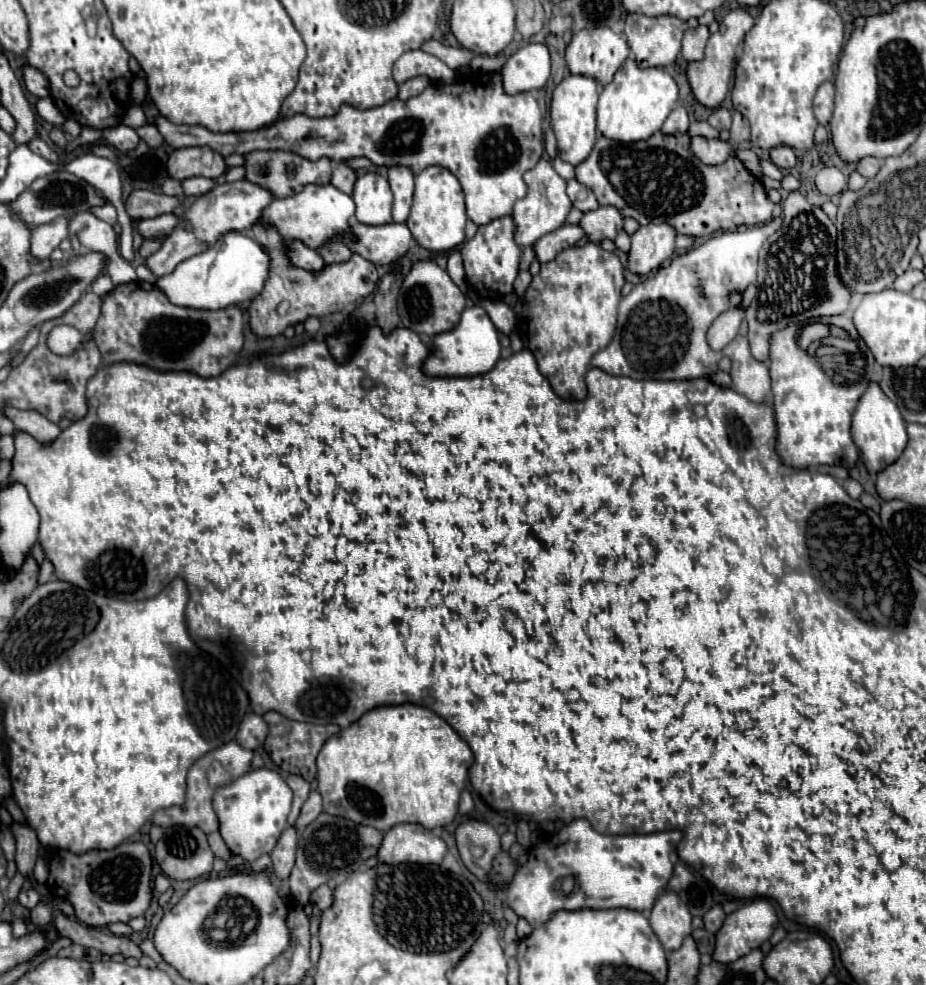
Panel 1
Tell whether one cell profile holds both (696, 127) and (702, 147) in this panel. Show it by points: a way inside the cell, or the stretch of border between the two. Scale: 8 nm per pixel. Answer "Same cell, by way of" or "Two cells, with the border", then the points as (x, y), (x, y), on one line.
Two cells, with the border (690, 136), (702, 136), (710, 139), (718, 138)

